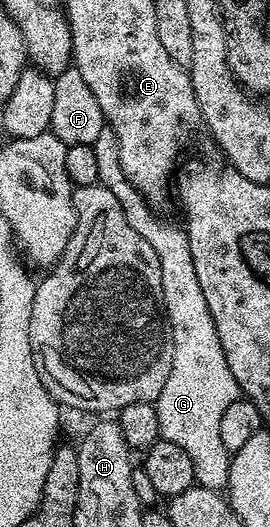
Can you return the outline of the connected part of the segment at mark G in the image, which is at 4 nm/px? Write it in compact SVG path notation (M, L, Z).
M104 128L101 136L93 145L97 156L97 176L99 185L109 188L125 212L125 220L157 252L157 261L161 263L161 303L171 331L173 344L173 364L165 388L161 388L159 397L153 405L157 414L159 437L162 441L177 444L193 460L193 472L198 485L210 490L222 491L227 485L231 454L221 444L221 416L229 404L240 397L241 391L229 364L225 364L225 352L221 352L221 340L217 340L217 328L213 328L213 316L209 316L209 306L201 293L201 284L197 281L197 272L193 269L193 258L189 253L186 230L169 222L162 222L154 214L152 203L143 197L143 193L121 172L121 160L117 148L117 136L110 128Z

